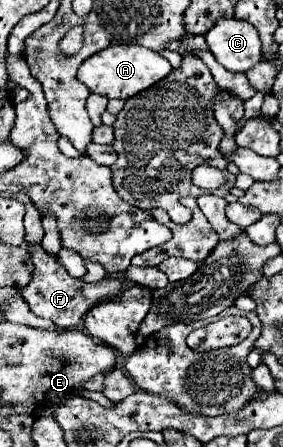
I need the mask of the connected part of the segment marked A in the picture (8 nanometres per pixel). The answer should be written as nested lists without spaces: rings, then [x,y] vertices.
[[[111,45],[79,65],[77,79],[89,87],[91,93],[105,95],[107,99],[129,99],[135,93],[155,85],[171,71],[171,65],[159,53],[139,45]]]

